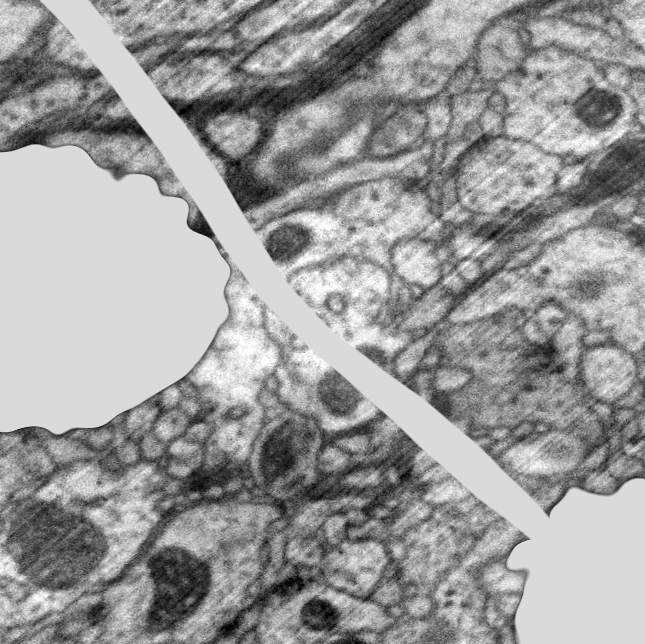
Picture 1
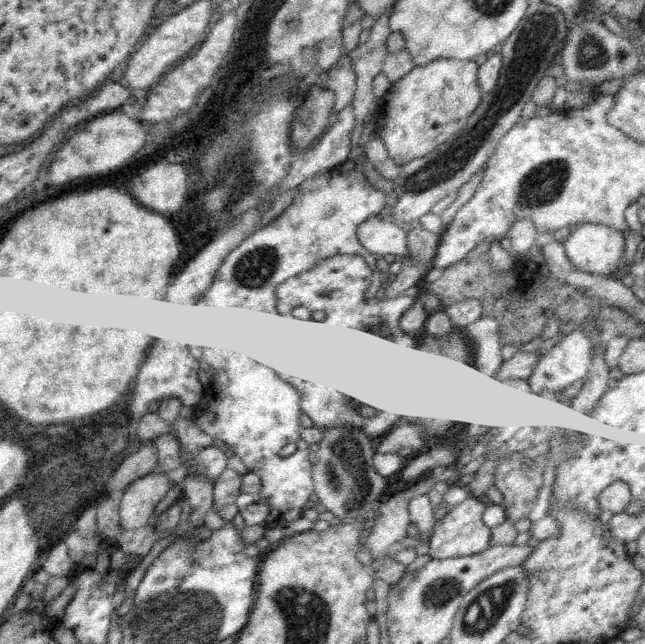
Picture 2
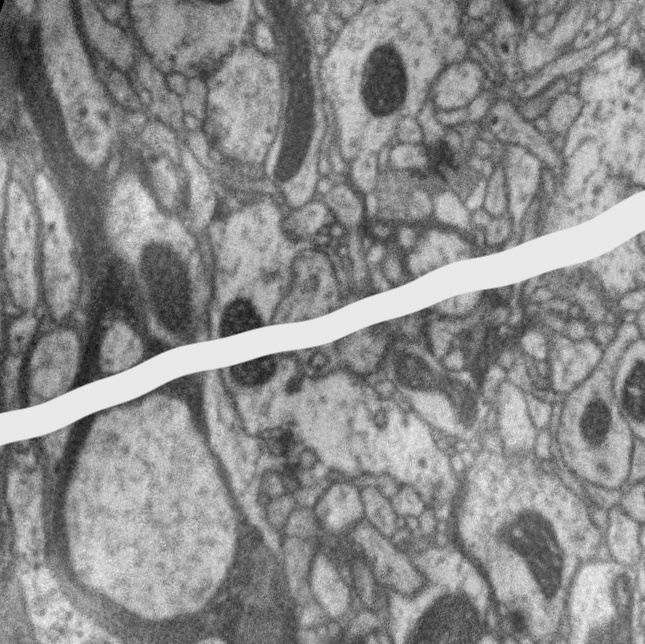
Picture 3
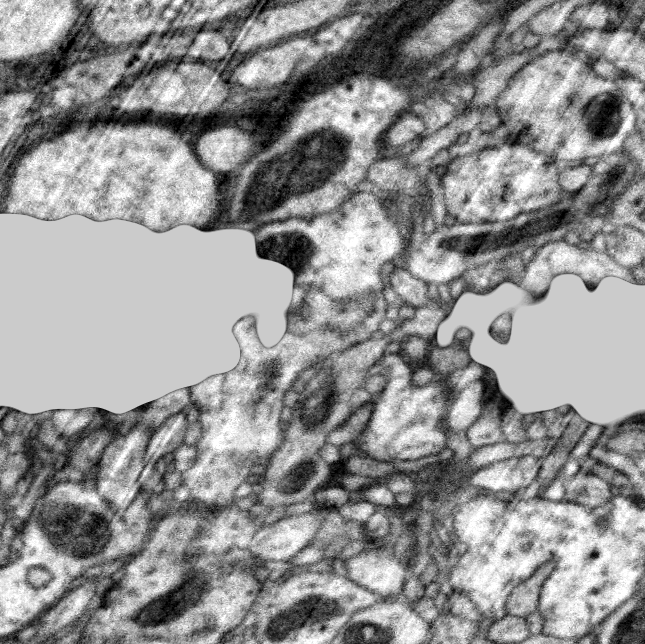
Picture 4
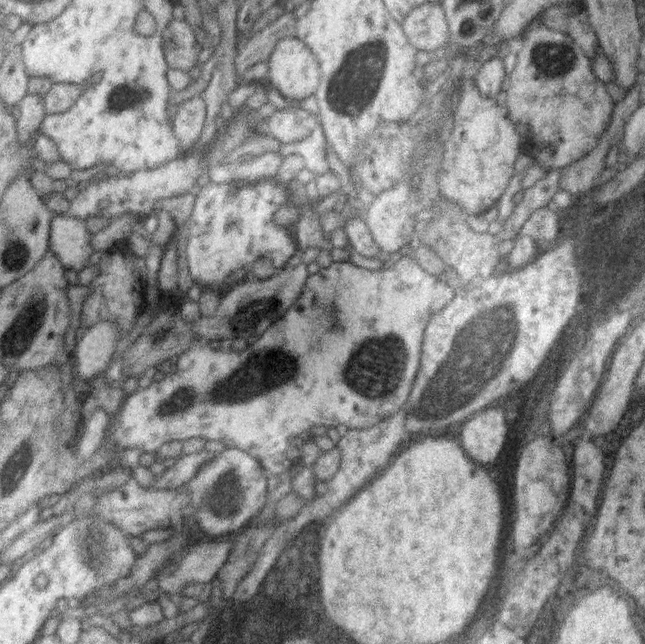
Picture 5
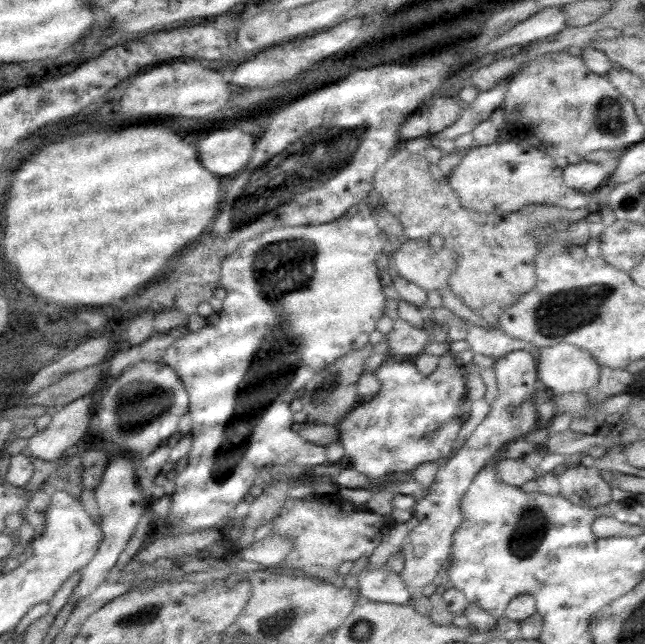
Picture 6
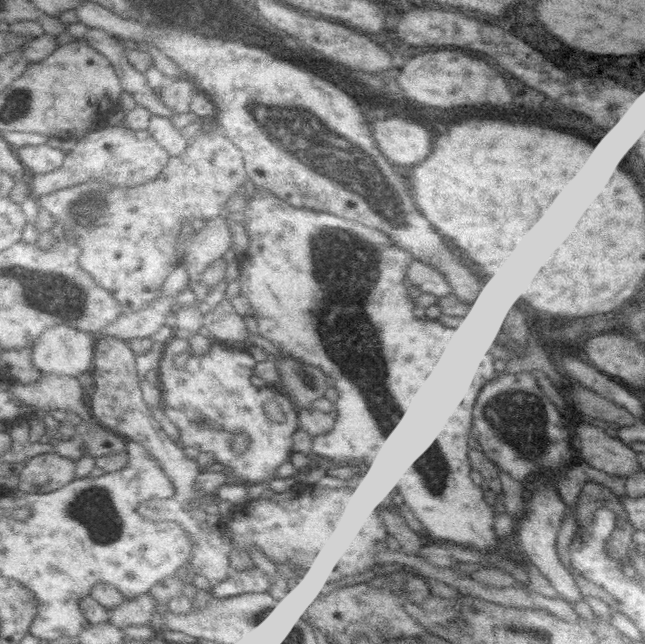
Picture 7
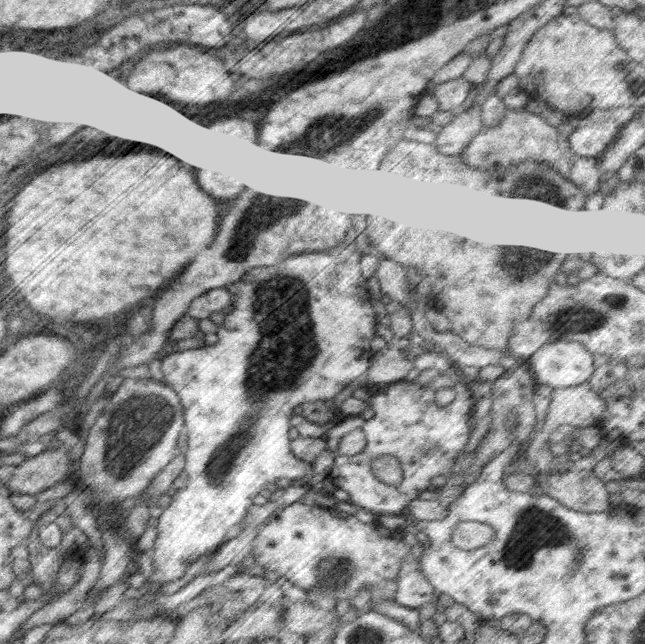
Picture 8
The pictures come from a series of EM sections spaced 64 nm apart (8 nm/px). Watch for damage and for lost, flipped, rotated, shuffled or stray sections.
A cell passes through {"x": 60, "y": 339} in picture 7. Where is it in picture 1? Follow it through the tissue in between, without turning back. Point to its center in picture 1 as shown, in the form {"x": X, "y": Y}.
{"x": 609, "y": 374}

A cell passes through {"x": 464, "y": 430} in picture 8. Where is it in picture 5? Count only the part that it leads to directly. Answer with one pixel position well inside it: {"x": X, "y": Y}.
{"x": 231, "y": 225}

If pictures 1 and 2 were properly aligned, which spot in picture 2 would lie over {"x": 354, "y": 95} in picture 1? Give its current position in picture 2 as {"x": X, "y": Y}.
{"x": 254, "y": 108}

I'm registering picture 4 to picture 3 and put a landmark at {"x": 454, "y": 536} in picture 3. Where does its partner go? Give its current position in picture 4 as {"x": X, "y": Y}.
{"x": 170, "y": 509}

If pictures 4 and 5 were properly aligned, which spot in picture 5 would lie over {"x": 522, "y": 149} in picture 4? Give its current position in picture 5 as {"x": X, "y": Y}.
{"x": 512, "y": 139}

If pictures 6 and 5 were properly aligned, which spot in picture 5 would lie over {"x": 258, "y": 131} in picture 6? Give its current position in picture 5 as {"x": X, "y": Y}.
{"x": 506, "y": 404}

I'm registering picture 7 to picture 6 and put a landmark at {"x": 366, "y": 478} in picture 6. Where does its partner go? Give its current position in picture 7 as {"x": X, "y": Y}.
{"x": 267, "y": 468}

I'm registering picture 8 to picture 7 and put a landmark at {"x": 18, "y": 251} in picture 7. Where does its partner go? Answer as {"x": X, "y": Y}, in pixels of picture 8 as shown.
{"x": 601, "y": 281}

